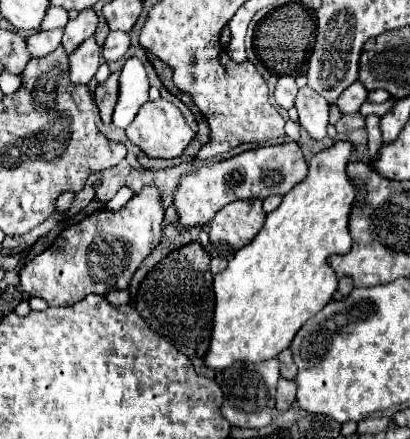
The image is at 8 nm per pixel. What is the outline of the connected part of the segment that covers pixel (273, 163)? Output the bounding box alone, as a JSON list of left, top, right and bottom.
[173,141,307,229]

